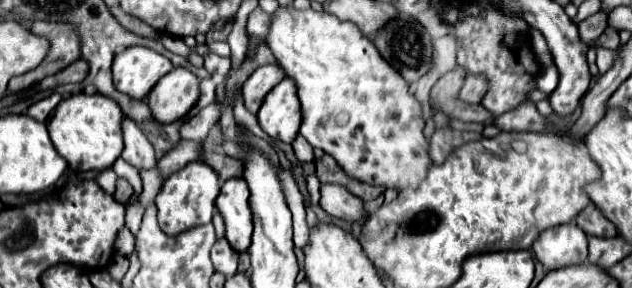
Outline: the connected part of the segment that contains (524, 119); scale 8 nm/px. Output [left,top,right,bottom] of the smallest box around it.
[495,101,547,133]

